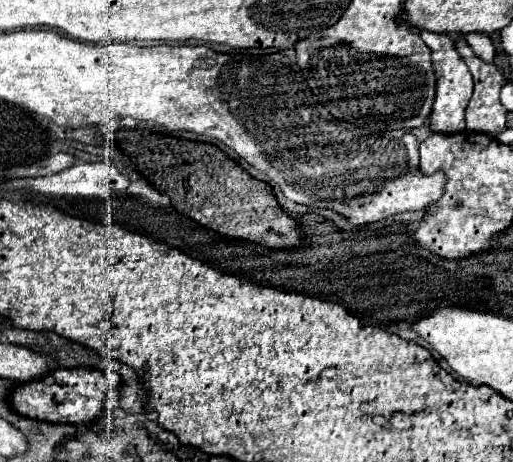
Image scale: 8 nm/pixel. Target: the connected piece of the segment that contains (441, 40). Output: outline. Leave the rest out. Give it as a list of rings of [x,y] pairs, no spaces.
[[[413,27],[413,31],[419,33],[421,39],[427,43],[427,47],[433,51],[433,65],[435,65],[435,75],[437,75],[437,95],[435,95],[433,113],[429,117],[431,129],[435,133],[461,133],[465,129],[465,107],[473,93],[473,77],[463,57],[457,53],[455,41],[449,33],[431,33],[419,27]]]

